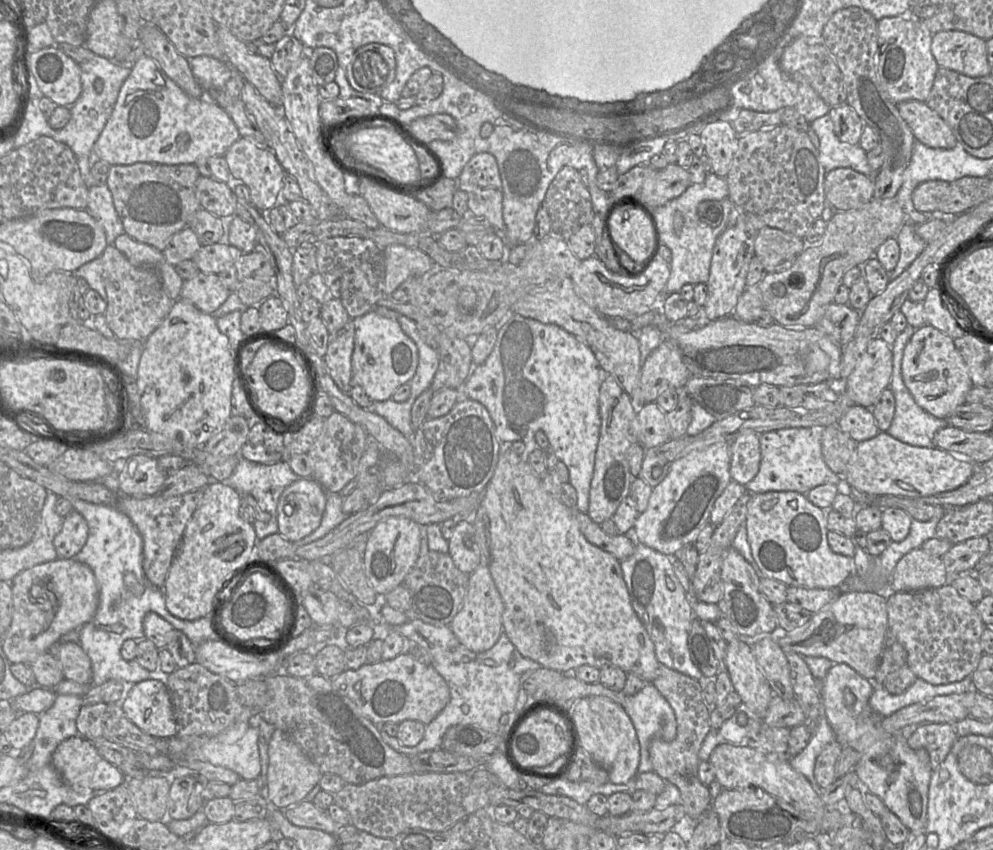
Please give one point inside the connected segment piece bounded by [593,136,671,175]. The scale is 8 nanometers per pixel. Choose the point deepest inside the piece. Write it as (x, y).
(622, 158)

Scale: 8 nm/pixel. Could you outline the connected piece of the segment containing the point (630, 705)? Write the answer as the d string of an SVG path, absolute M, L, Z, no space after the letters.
M646 683L635 695L624 701L624 710L631 718L640 743L640 762L637 774L653 771L649 758L649 744L653 738L670 742L677 735L677 722L666 698L652 684Z

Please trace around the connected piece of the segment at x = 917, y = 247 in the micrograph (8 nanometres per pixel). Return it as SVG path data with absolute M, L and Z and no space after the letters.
M906 219L896 235L899 259L895 268L888 272L889 281L897 278L926 247L926 242L916 234L914 225Z

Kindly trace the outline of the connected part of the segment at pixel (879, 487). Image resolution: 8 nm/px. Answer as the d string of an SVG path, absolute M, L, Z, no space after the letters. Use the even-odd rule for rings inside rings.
M880 431L871 439L857 442L854 460L850 461L841 477L851 487L872 496L893 495L918 499L964 485L972 476L974 465L970 460L949 451L912 446Z

